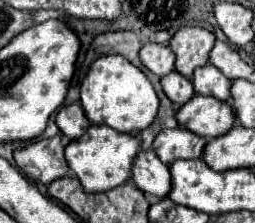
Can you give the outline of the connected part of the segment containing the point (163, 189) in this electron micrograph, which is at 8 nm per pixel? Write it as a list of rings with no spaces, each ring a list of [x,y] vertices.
[[[153,150],[137,152],[131,166],[131,180],[139,190],[143,190],[145,194],[153,194],[157,198],[167,196],[171,188],[169,166],[165,166]]]

